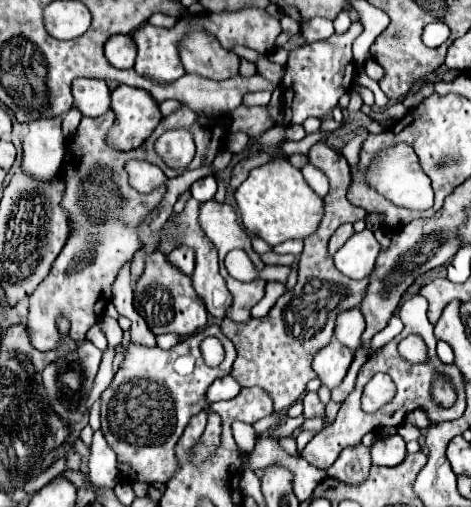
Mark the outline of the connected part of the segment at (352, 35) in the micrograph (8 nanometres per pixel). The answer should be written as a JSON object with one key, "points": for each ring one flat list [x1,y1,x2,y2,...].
{"points":[[352,23,344,35,332,35,324,41,314,41,300,45,290,53,282,79,284,95,284,125,304,123,306,117,324,117,330,109,338,105,338,99,350,91,354,81,354,59,352,43,362,33,362,25]]}

